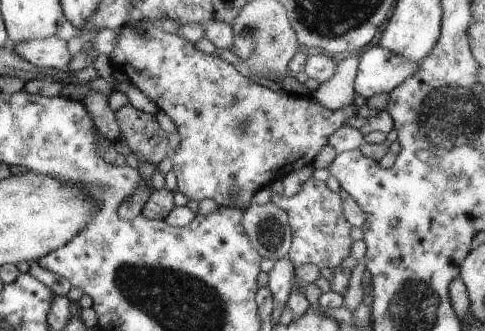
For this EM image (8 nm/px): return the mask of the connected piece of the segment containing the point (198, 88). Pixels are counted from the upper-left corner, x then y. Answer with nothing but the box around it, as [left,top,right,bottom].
[109,18,394,208]

